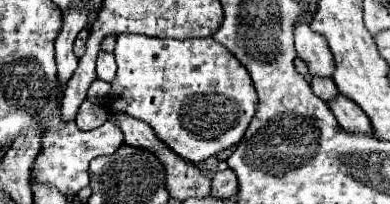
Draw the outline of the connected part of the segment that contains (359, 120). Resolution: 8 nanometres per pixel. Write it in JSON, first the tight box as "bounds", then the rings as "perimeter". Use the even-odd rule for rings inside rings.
{"bounds":[328,95,374,135],"perimeter":[[[338,95],[332,103],[328,103],[328,107],[334,111],[340,127],[346,133],[356,133],[356,135],[374,135],[372,123],[368,121],[368,115],[348,97]]]}

